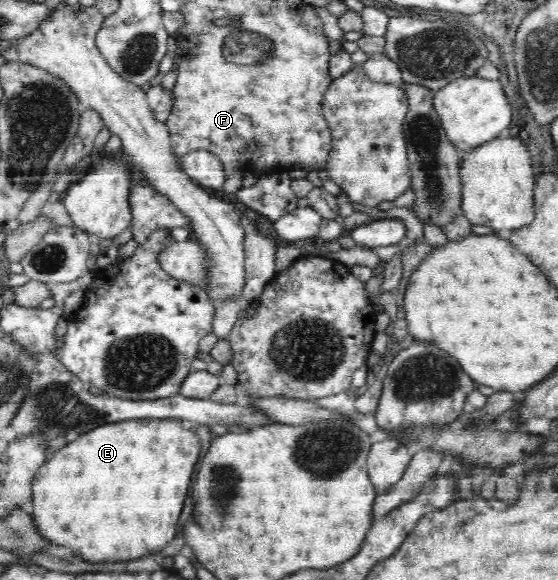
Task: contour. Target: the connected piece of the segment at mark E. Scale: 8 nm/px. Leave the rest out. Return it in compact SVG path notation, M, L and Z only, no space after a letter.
M126 419L96 427L64 445L38 467L30 501L38 534L52 544L70 547L76 557L88 563L132 561L157 553L176 537L178 517L198 459L200 441L192 431L182 429L180 419Z

